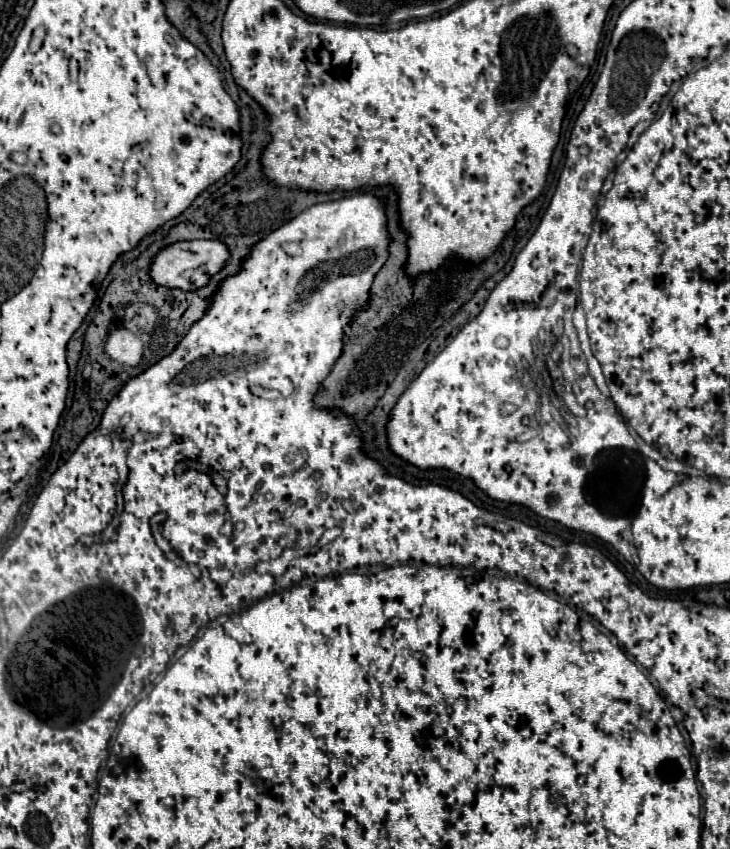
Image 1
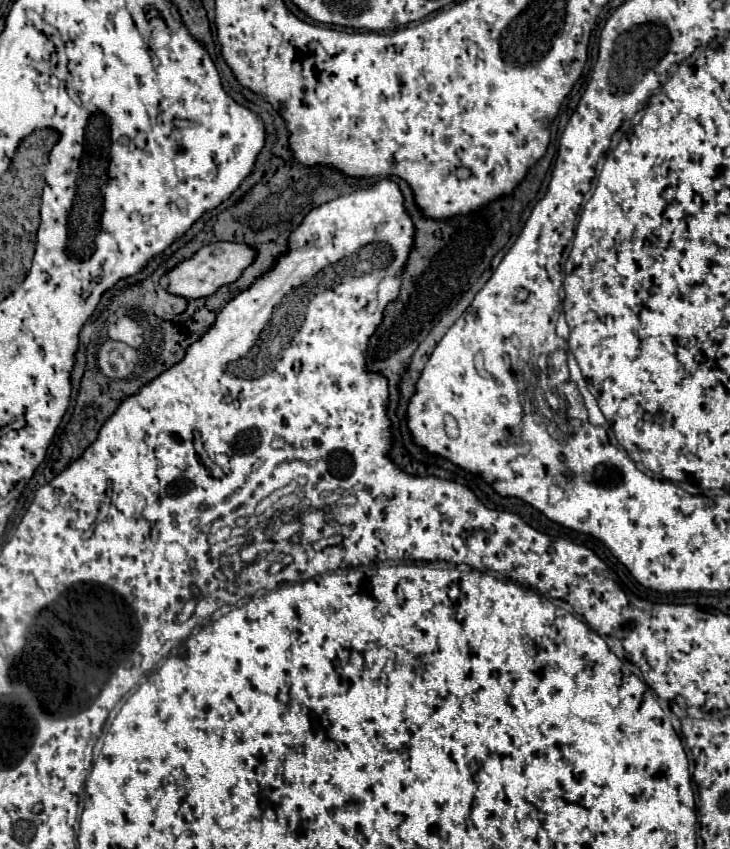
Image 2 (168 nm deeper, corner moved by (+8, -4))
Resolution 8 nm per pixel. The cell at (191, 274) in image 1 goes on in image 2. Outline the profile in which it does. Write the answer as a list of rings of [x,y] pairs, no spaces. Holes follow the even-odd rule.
[[[214,242],[204,248],[200,248],[194,256],[180,260],[172,270],[166,272],[168,278],[168,292],[182,296],[182,298],[204,298],[214,294],[220,286],[234,282],[240,272],[254,260],[256,252],[250,250],[244,244],[234,244],[234,242]]]

